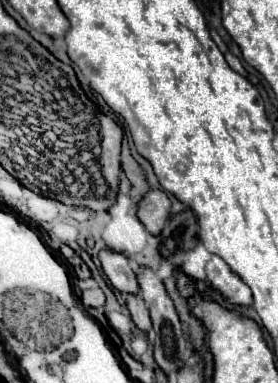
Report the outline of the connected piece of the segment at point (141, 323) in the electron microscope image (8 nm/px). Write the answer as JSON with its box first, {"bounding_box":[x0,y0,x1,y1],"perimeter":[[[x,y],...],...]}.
{"bounding_box":[126,295,150,333],"perimeter":[[[126,295],[126,307],[128,307],[136,327],[146,333],[150,329],[150,315],[148,315],[148,307],[146,307],[144,299],[140,295]]]}

